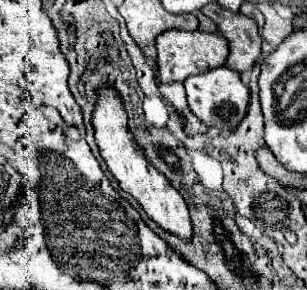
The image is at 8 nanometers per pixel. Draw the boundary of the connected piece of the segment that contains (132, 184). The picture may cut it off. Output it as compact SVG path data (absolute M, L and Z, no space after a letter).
M110 85L98 87L98 103L94 103L92 125L94 125L96 143L100 147L100 155L106 161L112 175L118 179L120 189L130 193L142 205L146 215L152 221L156 221L162 229L176 233L182 239L190 237L192 223L190 223L190 215L188 215L188 205L186 205L184 197L172 187L172 183L144 157L141 151L136 149L132 133L128 130L124 101L116 87L110 87Z

